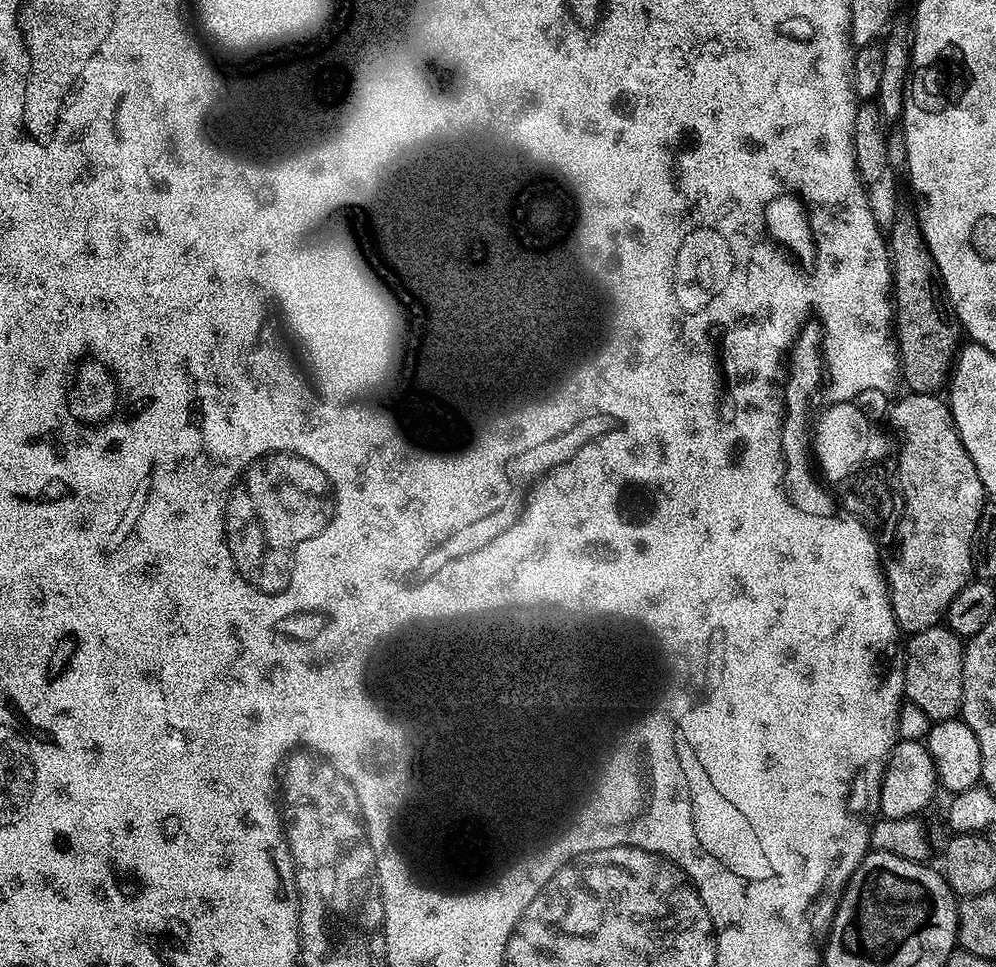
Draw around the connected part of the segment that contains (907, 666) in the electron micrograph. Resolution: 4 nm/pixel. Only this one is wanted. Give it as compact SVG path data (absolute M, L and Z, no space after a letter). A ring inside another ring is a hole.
M946 626L913 632L907 637L908 645L902 648L902 667L904 669L904 696L907 703L918 706L933 722L953 719L960 711L962 702L962 662L964 661L965 641L955 636Z

